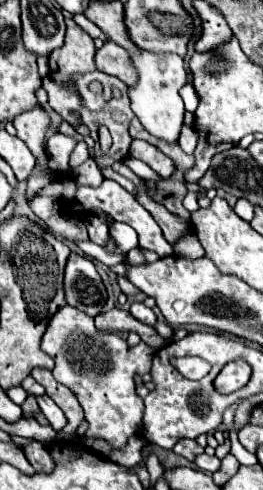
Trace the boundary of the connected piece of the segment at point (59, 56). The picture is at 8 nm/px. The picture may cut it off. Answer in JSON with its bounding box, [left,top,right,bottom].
[50,17,96,87]

